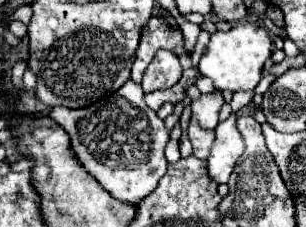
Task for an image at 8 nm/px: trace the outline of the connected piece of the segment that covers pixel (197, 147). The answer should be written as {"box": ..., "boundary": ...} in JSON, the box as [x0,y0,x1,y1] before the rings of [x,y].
{"box":[188,121,214,159],"boundary":[[[190,121],[188,137],[190,137],[190,143],[192,143],[194,155],[198,159],[206,159],[208,157],[208,149],[210,149],[210,145],[214,141],[214,131],[200,129],[200,125],[196,125],[196,121]]]}

